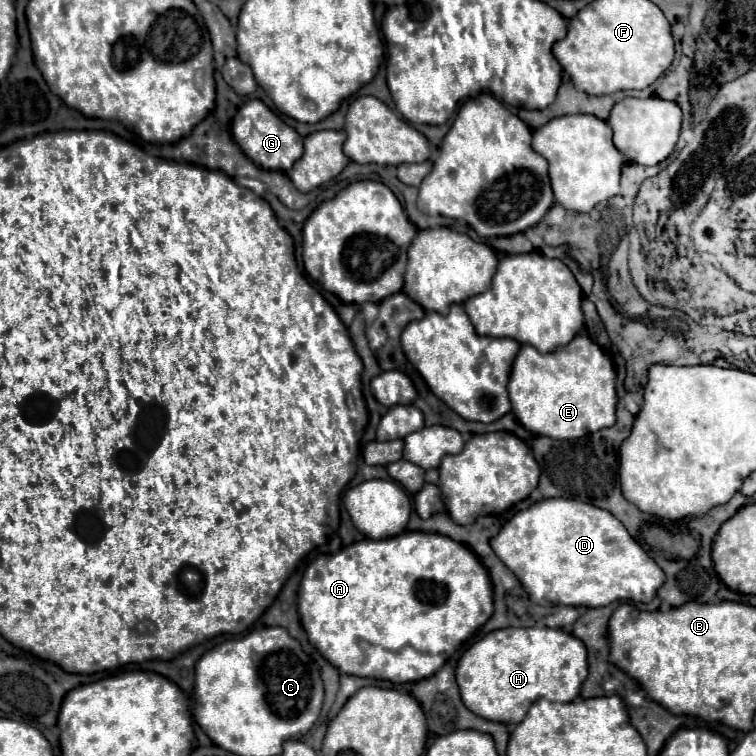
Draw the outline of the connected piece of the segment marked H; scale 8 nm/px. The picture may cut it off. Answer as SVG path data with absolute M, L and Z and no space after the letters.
M507 627L491 631L473 643L457 663L457 685L465 707L483 719L499 723L519 723L531 703L539 699L552 703L577 699L585 677L587 651L581 639L563 629L549 627Z

